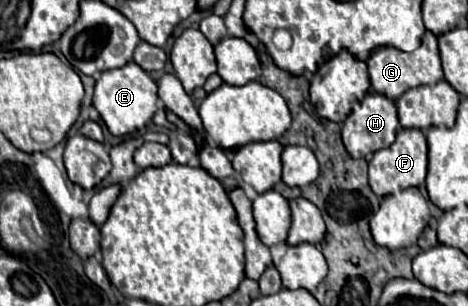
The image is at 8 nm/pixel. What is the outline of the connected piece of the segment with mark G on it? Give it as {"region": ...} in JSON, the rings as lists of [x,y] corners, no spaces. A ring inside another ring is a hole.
{"region":[[[425,31],[423,43],[411,53],[399,51],[395,47],[379,47],[379,49],[375,49],[371,53],[371,57],[367,59],[367,67],[369,67],[369,77],[371,77],[373,91],[377,91],[377,93],[381,93],[381,95],[385,95],[385,97],[389,97],[393,101],[397,97],[401,97],[411,87],[433,85],[443,77],[437,37],[431,31]]]}

